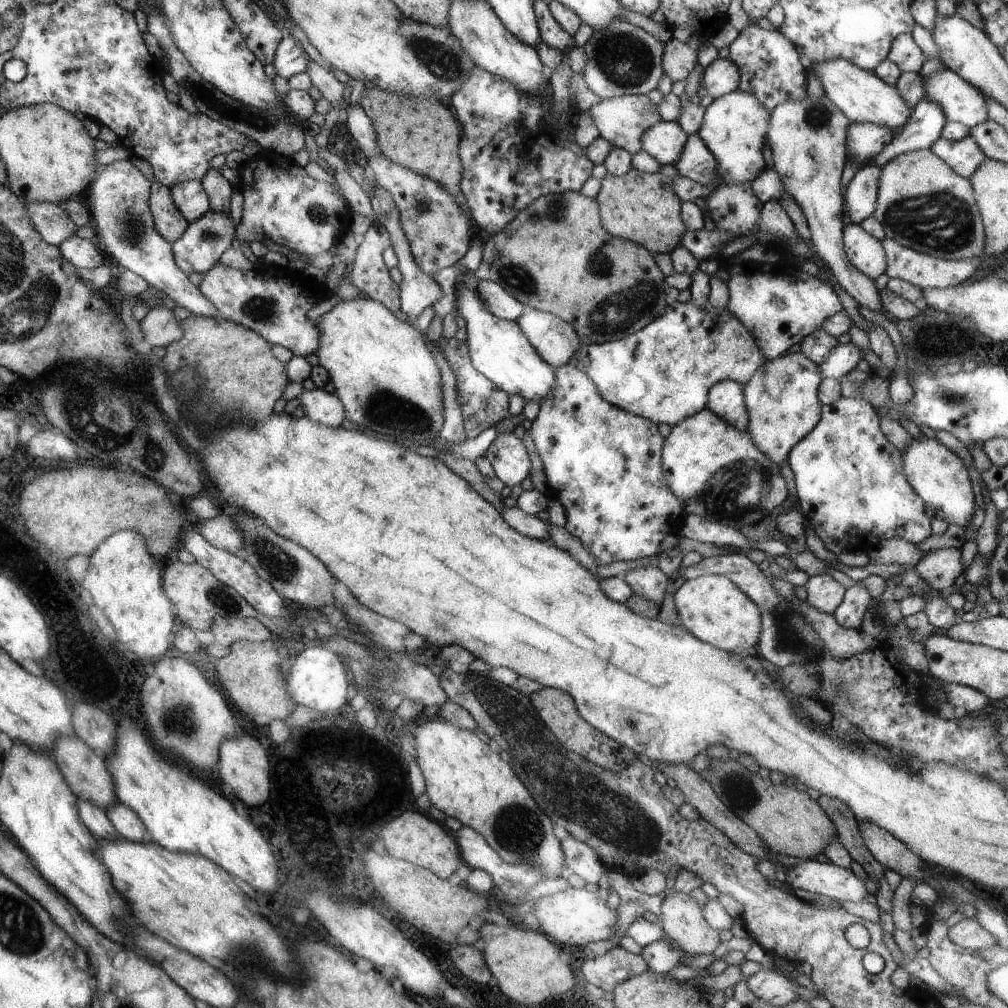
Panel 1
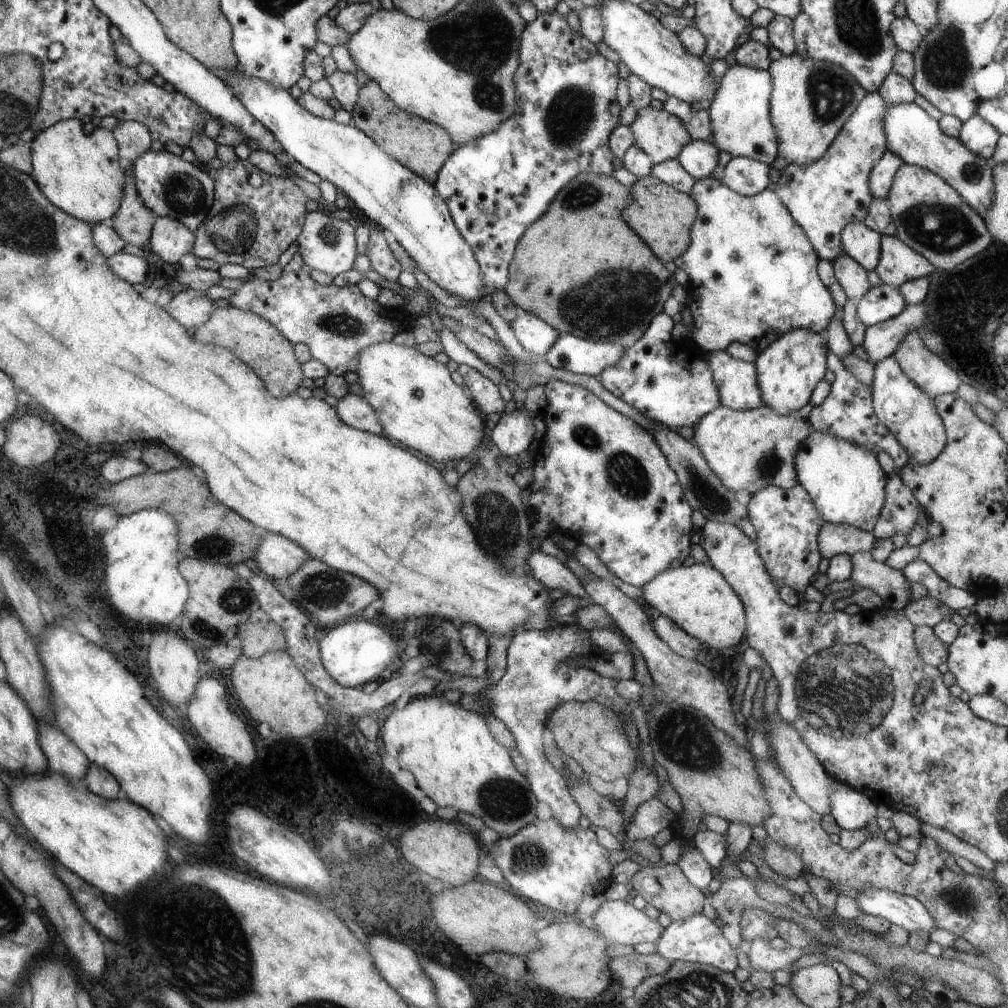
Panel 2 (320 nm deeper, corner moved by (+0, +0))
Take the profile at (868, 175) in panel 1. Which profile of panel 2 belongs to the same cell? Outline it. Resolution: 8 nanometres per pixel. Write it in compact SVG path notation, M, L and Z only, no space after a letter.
M888 150L876 161L869 174L869 187L873 197L884 199L888 196L896 172L905 162Z

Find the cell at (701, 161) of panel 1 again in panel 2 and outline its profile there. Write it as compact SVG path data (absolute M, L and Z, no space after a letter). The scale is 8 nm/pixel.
M733 157L723 172L721 182L741 195L753 197L770 188L770 166L766 163L748 157Z

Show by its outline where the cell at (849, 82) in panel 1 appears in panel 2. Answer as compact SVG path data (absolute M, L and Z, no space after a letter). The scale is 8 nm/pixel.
M915 103L887 104L884 125L889 150L909 165L918 165L941 176L983 219L993 203L992 162L973 153L959 139L942 132L939 121Z

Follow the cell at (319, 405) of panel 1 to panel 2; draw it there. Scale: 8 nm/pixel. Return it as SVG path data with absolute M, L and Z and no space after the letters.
M348 393L335 407L339 416L354 428L384 436L385 428L375 408L364 398Z

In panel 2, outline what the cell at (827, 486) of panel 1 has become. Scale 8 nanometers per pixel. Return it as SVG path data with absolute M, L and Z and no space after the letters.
M812 431L804 439L800 450L796 453L795 467L798 483L808 492L816 508L820 511L821 517L824 517L825 522L845 524L861 528L866 532L873 530L885 503L888 479L888 475L878 463L877 453L835 437L830 433Z

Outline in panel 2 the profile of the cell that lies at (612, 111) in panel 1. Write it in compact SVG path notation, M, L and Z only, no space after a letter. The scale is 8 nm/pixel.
M650 105L637 109L636 120L629 127L635 136L635 144L650 156L654 165L676 159L693 139L680 118Z

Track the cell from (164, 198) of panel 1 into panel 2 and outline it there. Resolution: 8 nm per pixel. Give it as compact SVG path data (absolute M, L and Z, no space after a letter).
M155 217L150 237L152 250L170 264L176 264L195 246L195 235L182 223L170 217Z

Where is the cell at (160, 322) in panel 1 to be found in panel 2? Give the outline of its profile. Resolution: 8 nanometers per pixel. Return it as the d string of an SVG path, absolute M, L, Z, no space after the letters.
M180 288L175 290L173 299L166 309L186 328L199 327L208 322L214 310L214 303L205 291Z

